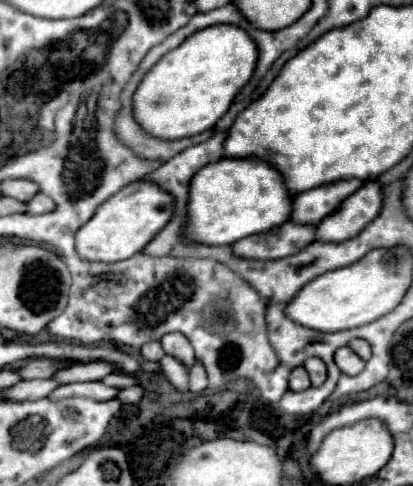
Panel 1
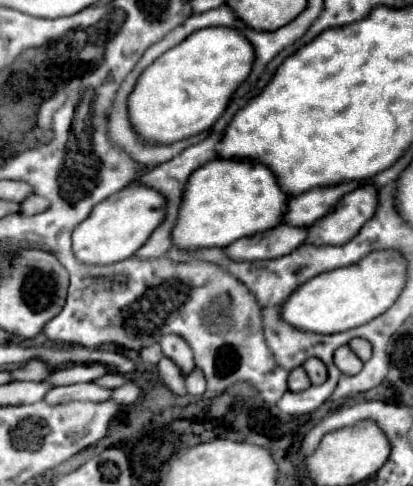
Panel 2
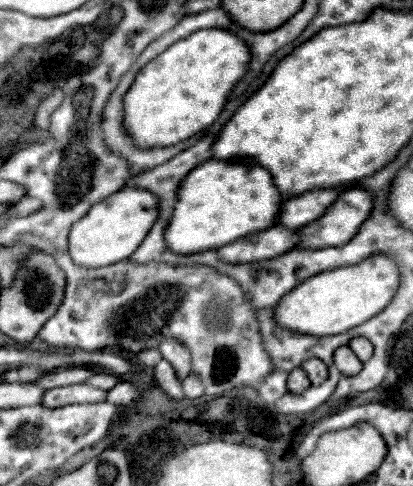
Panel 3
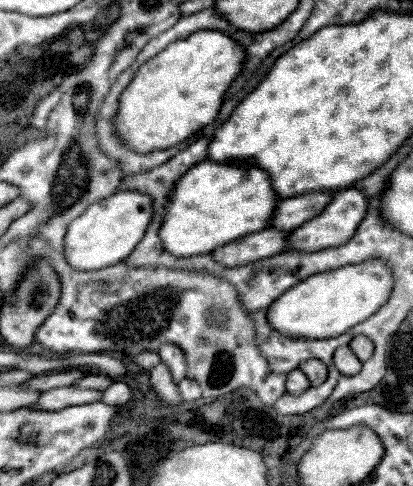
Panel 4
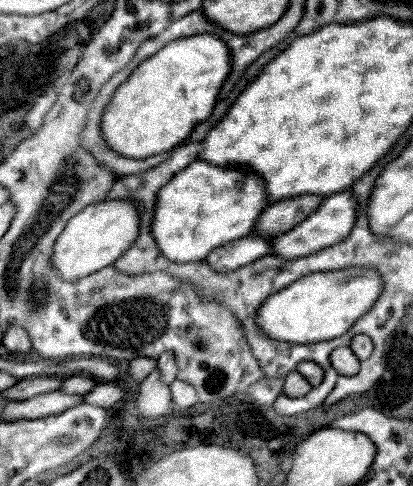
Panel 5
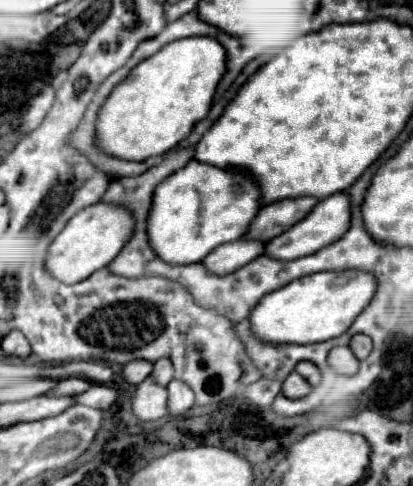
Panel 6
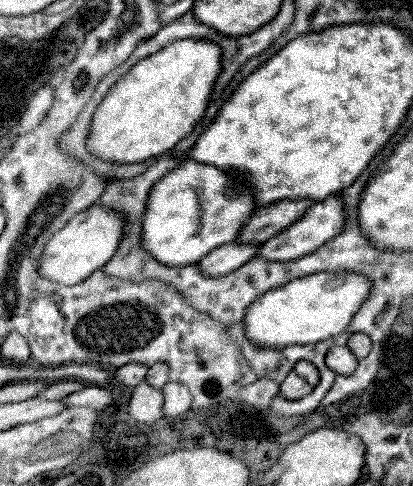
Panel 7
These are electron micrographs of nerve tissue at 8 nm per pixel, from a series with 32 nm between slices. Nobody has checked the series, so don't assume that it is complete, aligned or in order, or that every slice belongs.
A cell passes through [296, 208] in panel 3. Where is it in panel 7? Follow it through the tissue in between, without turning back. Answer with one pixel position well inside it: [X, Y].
[269, 221]

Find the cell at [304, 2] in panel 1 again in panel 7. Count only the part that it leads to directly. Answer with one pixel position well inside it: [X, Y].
[237, 3]

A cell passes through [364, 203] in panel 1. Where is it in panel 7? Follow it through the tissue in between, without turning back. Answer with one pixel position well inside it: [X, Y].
[326, 219]

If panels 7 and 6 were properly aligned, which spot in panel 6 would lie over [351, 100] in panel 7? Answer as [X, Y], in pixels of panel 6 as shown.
[351, 100]

